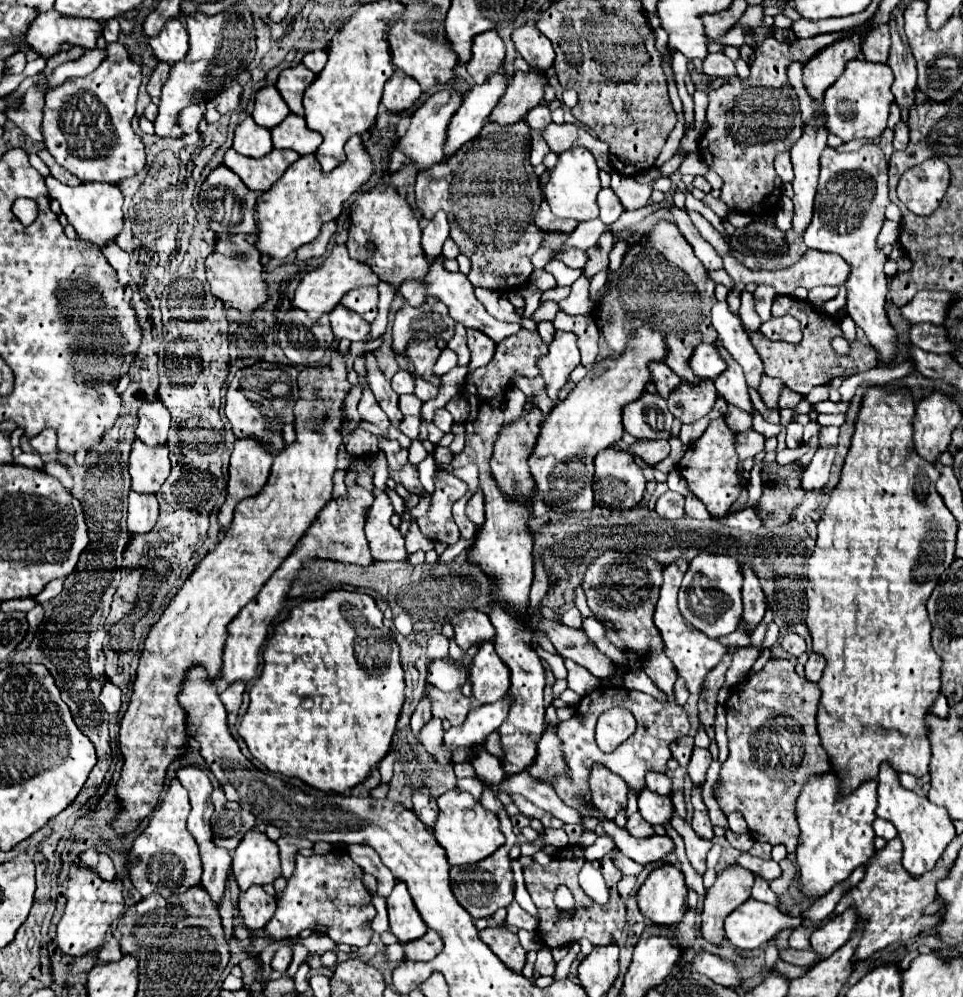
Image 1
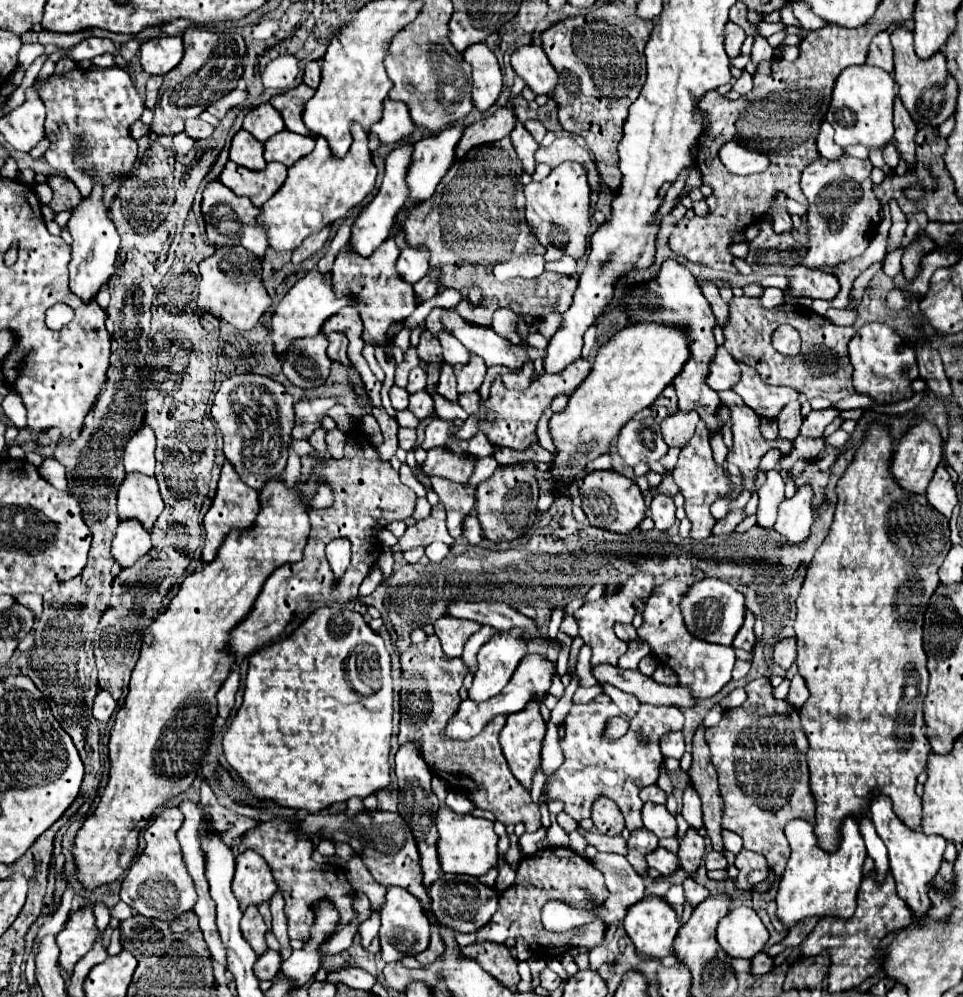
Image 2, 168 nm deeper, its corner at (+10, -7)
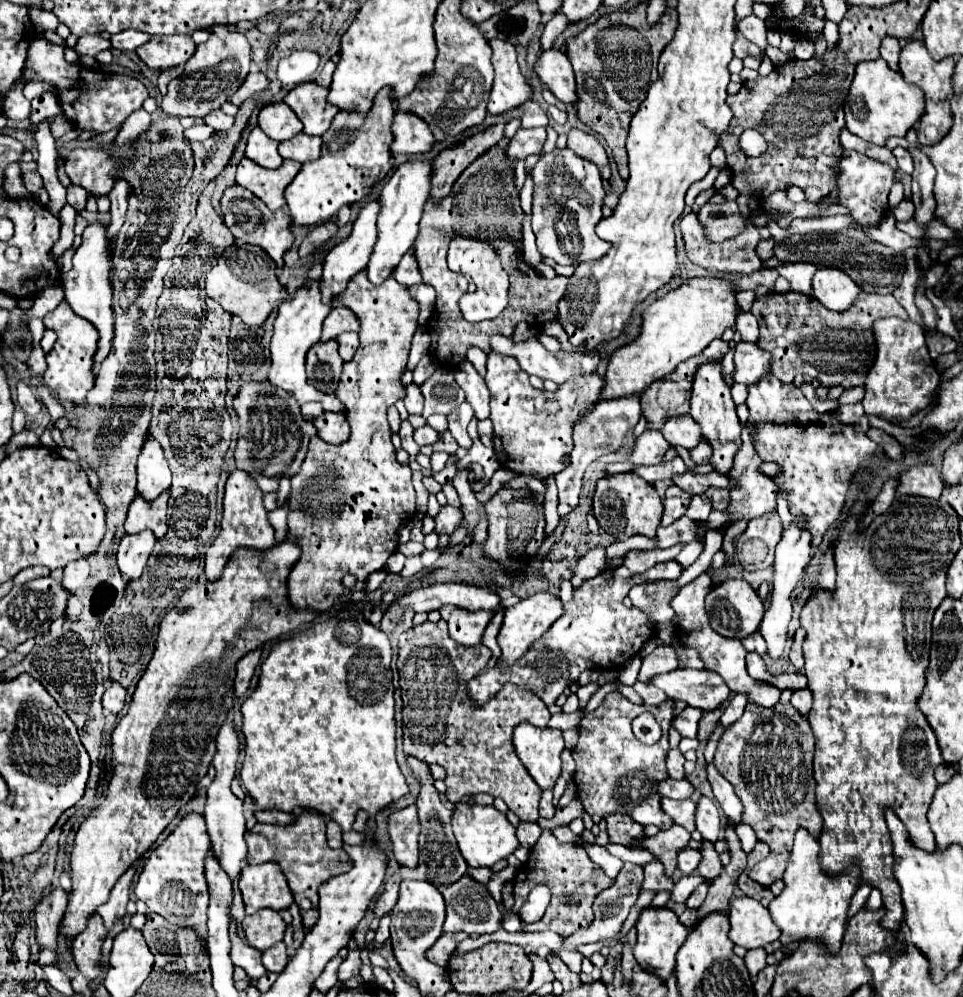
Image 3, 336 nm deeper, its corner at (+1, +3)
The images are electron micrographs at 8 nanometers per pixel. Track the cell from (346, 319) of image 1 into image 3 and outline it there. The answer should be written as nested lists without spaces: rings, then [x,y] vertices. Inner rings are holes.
[[[358,332],[340,334],[336,340],[340,344],[340,356],[342,356],[342,360],[352,360],[352,356],[358,350]]]

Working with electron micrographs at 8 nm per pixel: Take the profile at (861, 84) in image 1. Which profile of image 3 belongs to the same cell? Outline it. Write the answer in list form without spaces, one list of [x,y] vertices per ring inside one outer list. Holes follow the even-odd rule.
[[[882,58],[868,60],[856,66],[856,76],[846,96],[844,112],[846,128],[852,134],[864,138],[866,142],[884,146],[888,136],[906,136],[906,132],[916,126],[920,114],[924,112],[924,94],[916,84],[908,84],[902,74],[892,70]]]

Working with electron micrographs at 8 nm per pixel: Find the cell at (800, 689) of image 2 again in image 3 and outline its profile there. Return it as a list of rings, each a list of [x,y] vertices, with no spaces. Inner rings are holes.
[[[808,688],[794,690],[790,704],[792,704],[796,710],[800,710],[800,714],[808,714],[808,710],[810,710],[810,706],[812,706],[812,692],[810,692]]]

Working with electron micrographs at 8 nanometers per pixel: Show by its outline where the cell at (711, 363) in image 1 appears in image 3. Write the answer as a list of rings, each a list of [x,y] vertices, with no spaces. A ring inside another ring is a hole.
[[[738,342],[734,346],[734,382],[750,386],[764,374],[770,374],[770,360],[756,344]]]

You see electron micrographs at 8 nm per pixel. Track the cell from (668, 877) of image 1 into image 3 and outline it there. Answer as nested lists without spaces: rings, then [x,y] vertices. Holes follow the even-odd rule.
[[[648,906],[640,912],[638,922],[636,922],[636,930],[638,930],[638,944],[634,946],[634,956],[636,956],[638,964],[642,968],[654,968],[654,972],[660,978],[668,980],[674,966],[676,966],[676,952],[682,946],[684,938],[688,936],[688,926],[684,926],[672,910]]]

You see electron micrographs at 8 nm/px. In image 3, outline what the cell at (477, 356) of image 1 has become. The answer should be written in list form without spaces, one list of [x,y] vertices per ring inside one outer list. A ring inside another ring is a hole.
[[[464,360],[456,370],[454,370],[458,386],[466,392],[466,400],[472,404],[474,414],[478,420],[484,420],[490,416],[490,390],[486,386],[484,376],[476,372],[476,368]]]

